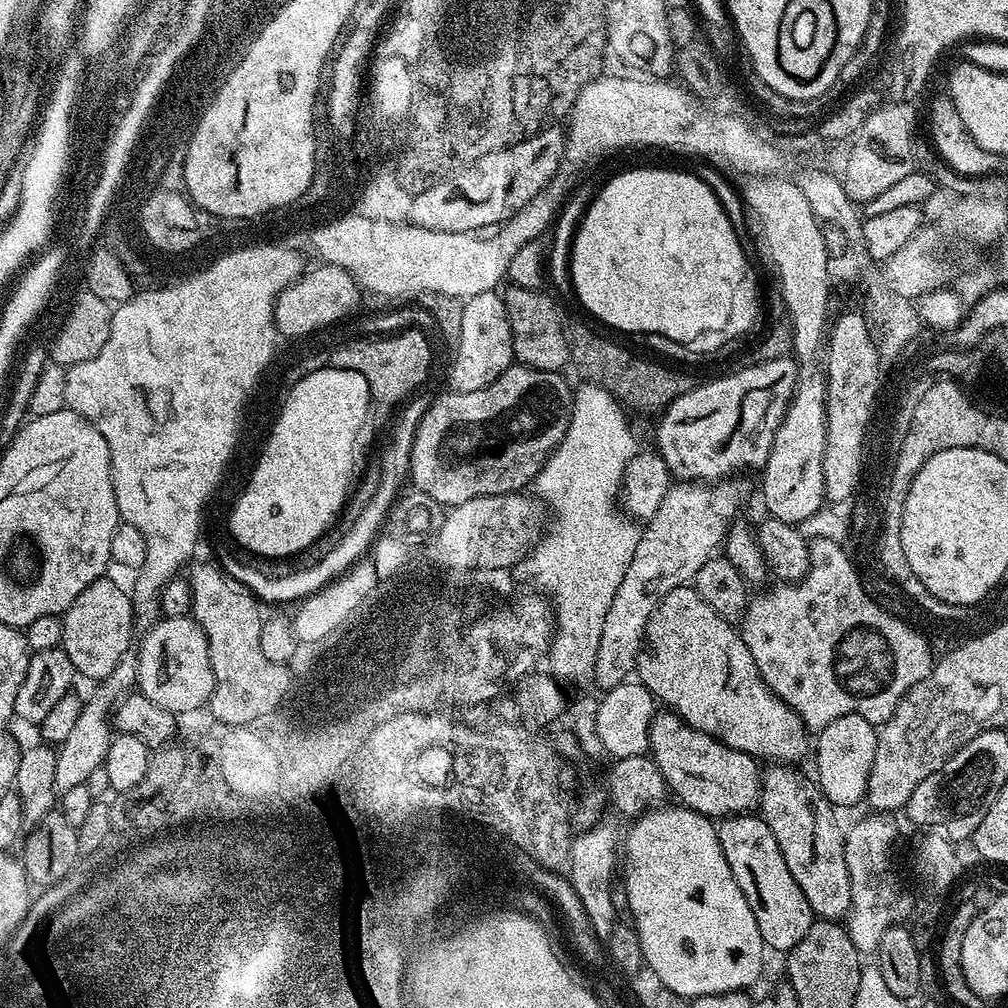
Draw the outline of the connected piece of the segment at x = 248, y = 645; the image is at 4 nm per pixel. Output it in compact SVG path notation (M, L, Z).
M219 563L195 564L186 579L192 587L190 615L208 635L210 666L216 679L210 709L221 724L247 725L248 716L260 716L264 708L280 706L278 696L286 688L290 672L285 665L271 662L260 649L261 605L252 591L224 572Z

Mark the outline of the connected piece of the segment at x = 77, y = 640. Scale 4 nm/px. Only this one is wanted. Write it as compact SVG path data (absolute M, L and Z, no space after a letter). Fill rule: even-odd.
M101 578L90 582L78 598L62 614L64 629L62 630L63 649L70 658L73 669L80 672L88 680L102 682L129 655L128 647L133 647L132 598L109 578Z

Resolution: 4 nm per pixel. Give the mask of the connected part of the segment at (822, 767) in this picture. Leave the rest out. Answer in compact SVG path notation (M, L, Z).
M843 716L830 722L830 726L819 729L817 736L820 737L814 740L814 776L824 797L837 809L848 808L859 800L861 803L867 797L870 766L874 766L876 733L874 725L861 716Z

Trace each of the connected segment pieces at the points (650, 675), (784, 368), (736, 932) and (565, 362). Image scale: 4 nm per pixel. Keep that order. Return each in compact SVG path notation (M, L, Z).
M692 586L676 588L666 594L654 614L650 614L634 672L640 675L637 676L639 683L645 684L665 709L676 713L694 730L713 736L727 747L744 751L764 762L768 760L789 766L800 762L796 760L802 759L807 752L809 755L809 729L804 727L793 708L782 703L766 686L739 631L717 614Z
M791 355L767 360L761 364L755 362L749 364L749 368L744 368L741 372L734 373L733 376L720 376L717 380L710 381L709 384L700 384L697 388L696 385L689 387L686 394L674 398L674 402L670 402L668 407L659 413L658 419L660 421L656 424L656 445L654 448L666 462L673 477L684 482L715 482L727 480L737 474L744 474L740 472L746 471L747 468L763 469L772 449L772 443L758 442L756 438L738 438L736 420L740 416L740 398L744 396L744 392L748 392L752 388L762 388L762 386L768 388L780 378L780 392L776 392L776 388L774 388L772 394L778 394L780 409L784 412L792 403L792 394L796 391L798 364Z
M655 806L648 808L643 814L631 821L632 829L626 832L622 840L622 884L624 880L624 896L628 899L628 908L632 911L631 923L637 934L643 963L653 972L660 984L674 994L687 998L705 996L706 994L722 994L751 989L751 984L760 976L764 968L764 952L766 945L758 930L758 922L754 922L754 910L750 910L750 902L746 902L746 894L738 886L734 874L730 870L730 862L726 862L726 854L720 845L720 834L717 825L708 816L683 806L666 808Z
M508 286L502 292L512 331L512 355L517 365L539 372L560 372L569 367L572 342L569 329L564 329L564 316L544 290Z

